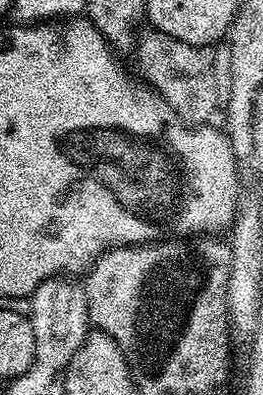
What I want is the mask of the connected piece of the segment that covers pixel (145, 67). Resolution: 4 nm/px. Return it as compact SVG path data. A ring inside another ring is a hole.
M150 26L139 31L136 37L136 53L138 52L138 68L143 72L145 81L150 84L172 106L172 110L187 125L202 126L214 111L220 108L218 91L218 72L214 68L214 60L206 48L197 48L188 42L180 42L180 38L172 38L156 27Z

